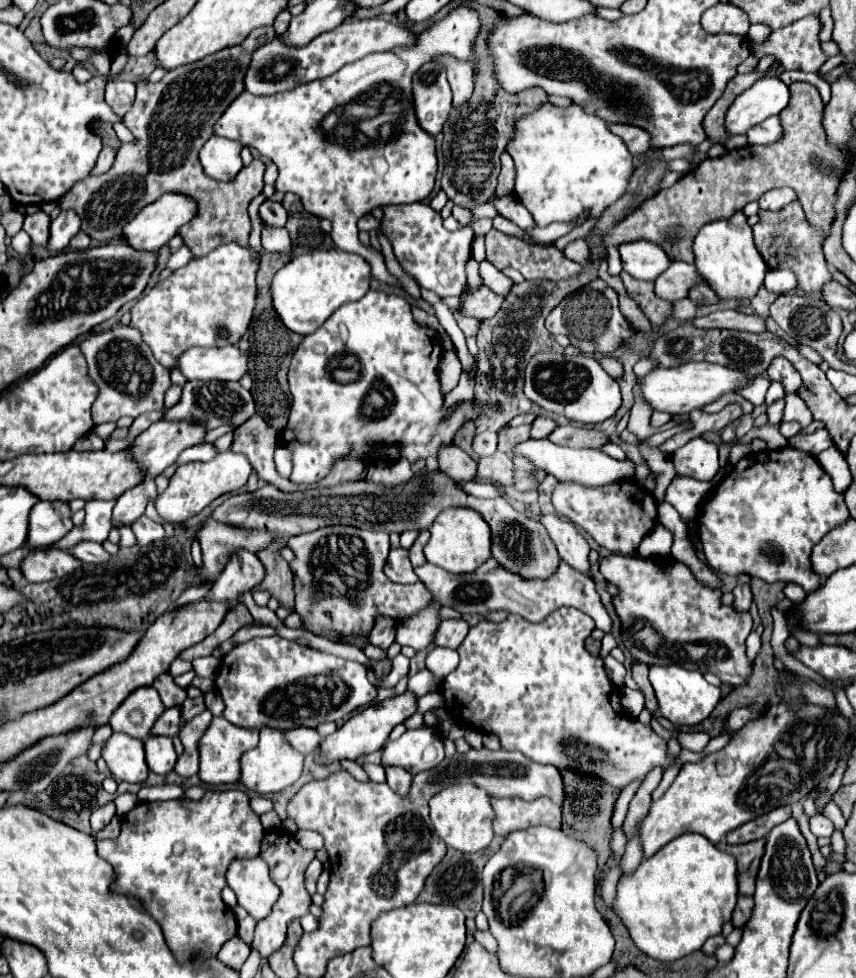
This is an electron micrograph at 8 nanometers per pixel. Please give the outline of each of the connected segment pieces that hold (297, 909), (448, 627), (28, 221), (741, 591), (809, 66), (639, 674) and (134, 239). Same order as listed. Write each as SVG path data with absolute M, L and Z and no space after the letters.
M270 831L266 833L264 841L262 841L262 851L260 857L268 863L270 867L270 877L274 879L274 883L280 887L280 897L274 903L270 915L262 921L258 921L256 931L254 931L254 947L260 951L260 955L266 959L272 951L280 949L284 939L286 939L286 927L292 919L298 919L302 915L308 913L310 907L310 895L304 887L304 871L308 867L308 863L314 859L314 851L308 851L304 847L298 845L298 841L294 837L284 837L278 831Z
M450 619L450 621L442 621L438 631L434 633L434 645L438 647L450 647L456 649L460 647L460 643L464 641L464 637L468 635L468 623L462 619Z
M36 211L32 215L26 215L22 229L30 235L32 243L46 245L46 241L48 241L48 227L50 227L50 217L44 211Z
M738 585L738 587L734 587L732 595L734 595L732 609L736 613L746 613L750 609L750 603L752 603L752 591L750 591L750 587L748 585Z
M806 15L804 19L774 31L766 43L752 43L752 55L758 59L774 55L784 69L814 73L828 61L818 39L820 27L818 15Z
M642 663L634 665L634 669L632 669L632 677L634 677L636 685L640 687L640 691L644 693L644 699L646 699L646 707L648 707L650 711L656 711L658 707L656 707L654 689L652 689L652 685L650 685L650 681L648 681L648 667L646 667L646 665L642 665Z
M166 193L158 197L154 203L146 205L126 227L124 227L124 239L128 245L138 247L142 251L158 251L162 245L166 245L182 225L186 225L198 211L198 205L192 197L182 193Z

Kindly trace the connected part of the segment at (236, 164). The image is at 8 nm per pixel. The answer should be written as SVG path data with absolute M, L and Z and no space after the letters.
M212 135L200 149L200 163L212 179L230 181L244 167L240 151L242 151L240 143Z

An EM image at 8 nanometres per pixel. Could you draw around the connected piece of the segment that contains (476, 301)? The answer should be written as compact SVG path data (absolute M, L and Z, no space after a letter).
M466 285L464 299L462 299L462 305L460 305L460 313L466 315L466 317L474 317L474 319L478 319L478 321L490 319L490 317L494 317L494 315L498 313L498 309L500 309L500 305L502 305L502 299L504 299L502 295L496 295L494 291L490 291L490 289L484 287L484 285L480 285L476 291L468 291L468 285Z

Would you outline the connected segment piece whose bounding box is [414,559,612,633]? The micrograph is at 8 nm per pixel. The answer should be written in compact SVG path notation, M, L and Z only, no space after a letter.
M488 559L476 571L464 573L464 575L452 575L432 563L424 563L424 565L416 567L414 571L440 607L444 601L444 607L452 607L460 615L466 615L466 613L468 615L472 615L472 613L486 615L490 611L508 611L508 613L520 615L532 623L538 623L554 609L576 607L576 609L584 611L586 615L590 615L596 621L598 629L602 629L604 633L612 631L612 617L608 615L606 607L602 605L592 579L584 579L584 575L580 575L578 571L572 571L566 563L560 563L556 575L552 575L550 579L538 579L538 581L536 579L534 581L520 579L520 575L512 575L512 571L504 571L494 559Z

